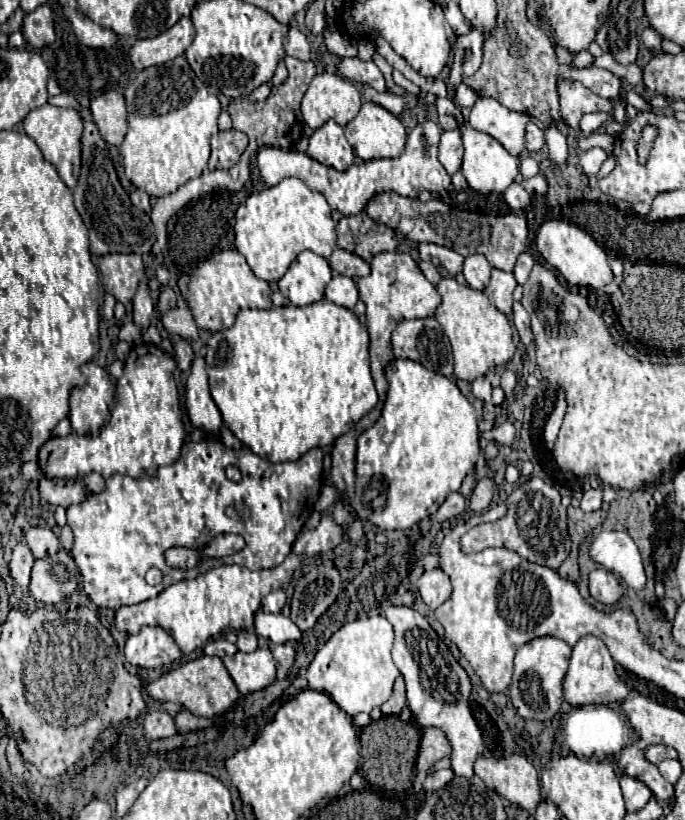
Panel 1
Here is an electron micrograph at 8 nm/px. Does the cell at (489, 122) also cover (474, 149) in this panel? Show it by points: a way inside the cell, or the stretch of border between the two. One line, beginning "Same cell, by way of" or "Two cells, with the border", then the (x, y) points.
Two cells, with the border (468, 121), (469, 126), (472, 126), (473, 130), (484, 132), (496, 138), (497, 142), (500, 142), (501, 146), (509, 154), (521, 158)

